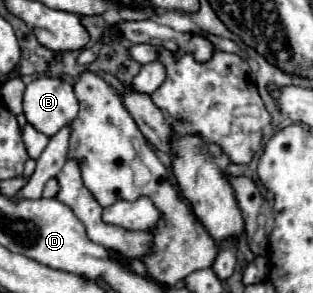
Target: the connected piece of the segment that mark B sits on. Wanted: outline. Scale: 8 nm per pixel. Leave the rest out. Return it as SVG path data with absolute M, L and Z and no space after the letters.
M38 77L24 91L26 121L44 135L56 135L78 115L78 99L72 85L64 79Z

